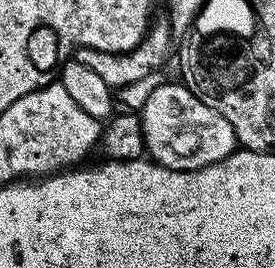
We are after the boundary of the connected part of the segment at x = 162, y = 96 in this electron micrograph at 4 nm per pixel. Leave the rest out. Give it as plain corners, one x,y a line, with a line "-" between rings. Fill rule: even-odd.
180,83
156,85
149,93
149,100
138,114
144,134
144,150
150,156
151,162
160,163
163,167
169,167
175,171
202,169
206,165
222,161
227,155
237,150
236,134
230,121
226,121
222,113
218,113
210,104
205,103
191,86
184,84
183,87

